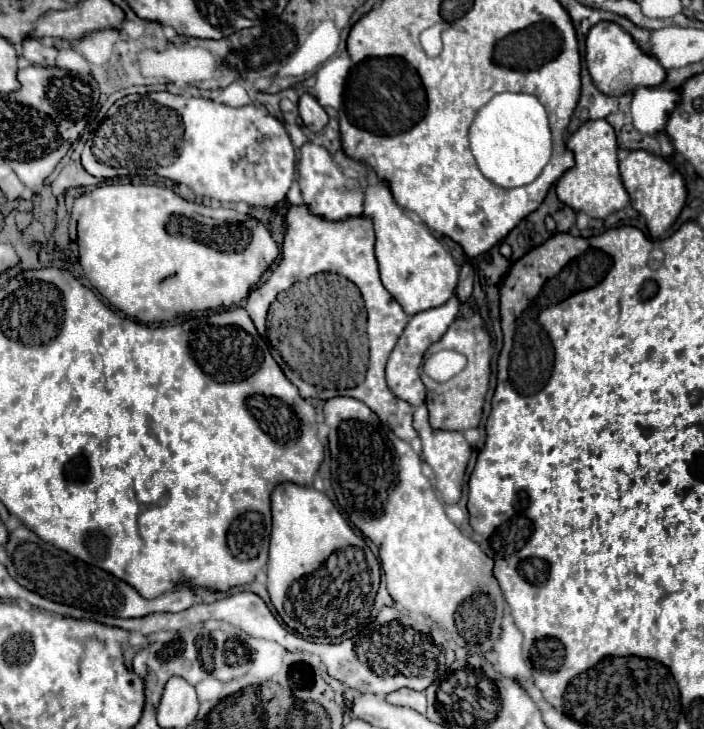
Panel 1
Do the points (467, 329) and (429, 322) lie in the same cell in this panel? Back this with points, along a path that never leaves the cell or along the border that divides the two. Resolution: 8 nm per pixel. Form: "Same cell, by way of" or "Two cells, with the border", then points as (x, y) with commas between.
Two cells, with the border (427, 352), (427, 350), (436, 341), (439, 341), (444, 336), (444, 333), (447, 332), (449, 326), (451, 326), (451, 324), (456, 319), (458, 319)

